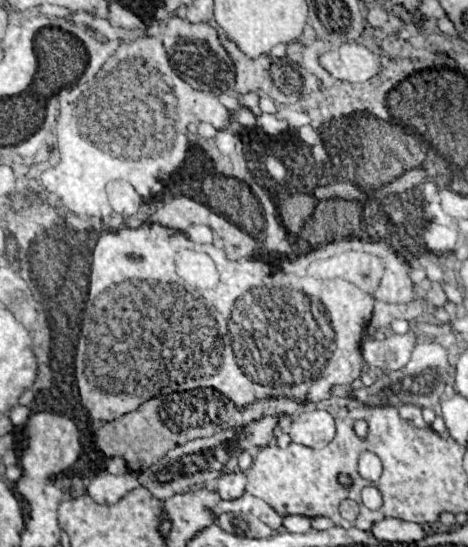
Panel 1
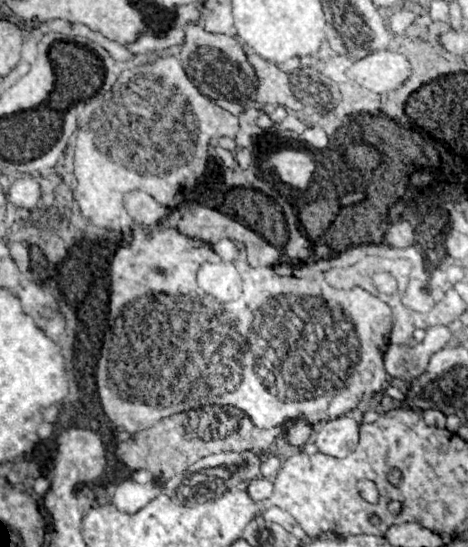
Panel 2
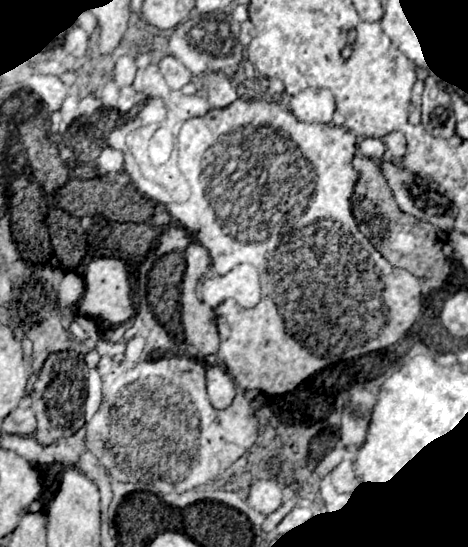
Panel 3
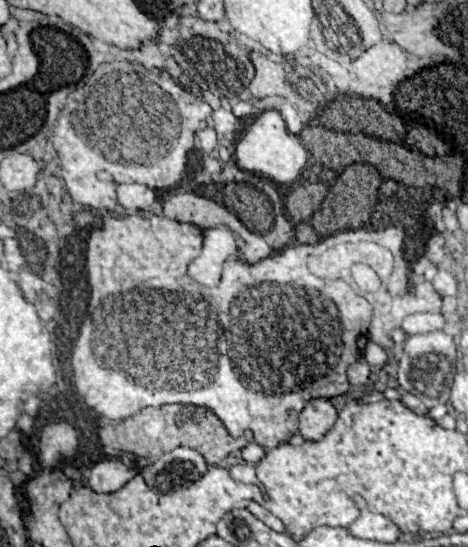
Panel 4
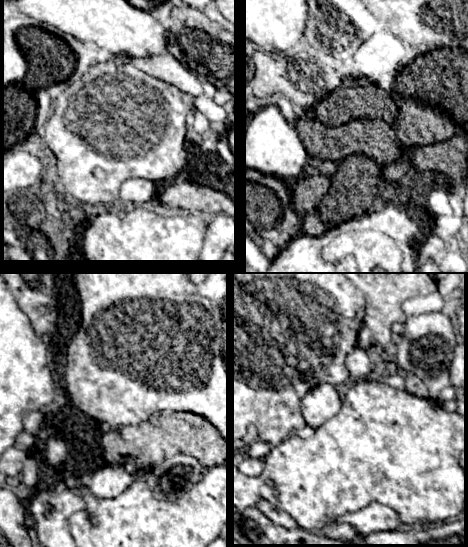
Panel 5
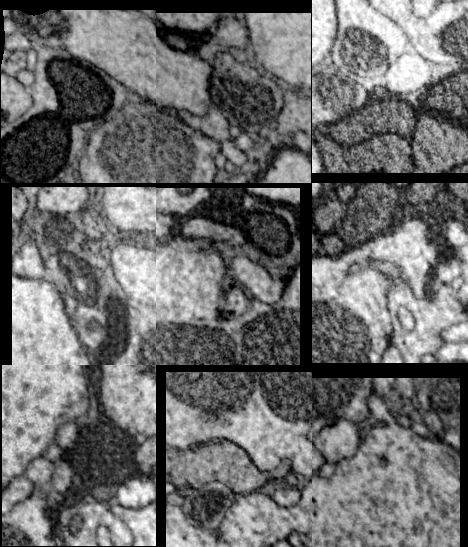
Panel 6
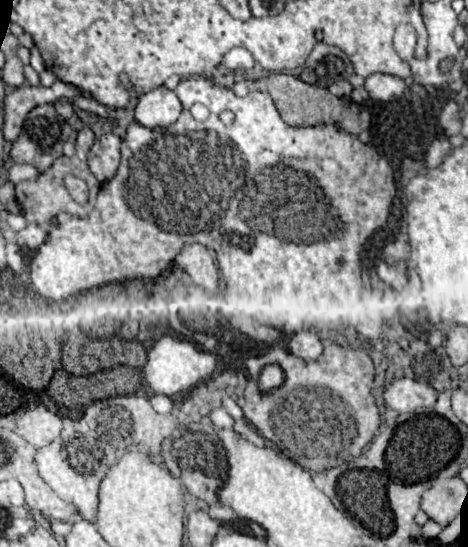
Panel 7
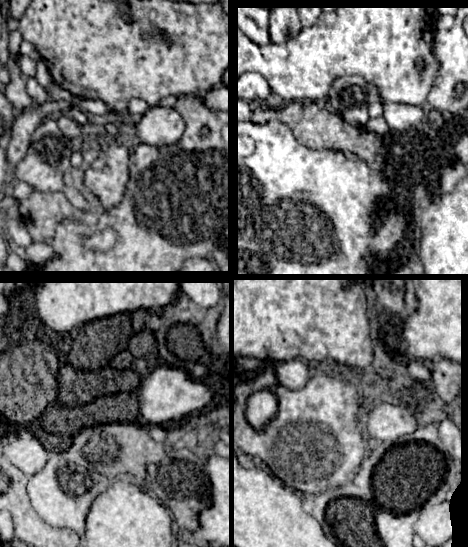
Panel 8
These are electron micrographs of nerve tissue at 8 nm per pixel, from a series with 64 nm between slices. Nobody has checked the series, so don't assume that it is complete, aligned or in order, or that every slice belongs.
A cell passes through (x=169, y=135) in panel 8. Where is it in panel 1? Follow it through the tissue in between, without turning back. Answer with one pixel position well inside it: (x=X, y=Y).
(x=316, y=429)

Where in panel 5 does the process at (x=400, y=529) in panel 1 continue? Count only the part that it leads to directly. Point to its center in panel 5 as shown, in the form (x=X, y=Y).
(x=375, y=518)

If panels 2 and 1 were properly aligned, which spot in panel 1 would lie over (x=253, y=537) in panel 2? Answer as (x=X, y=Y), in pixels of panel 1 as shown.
(x=229, y=526)

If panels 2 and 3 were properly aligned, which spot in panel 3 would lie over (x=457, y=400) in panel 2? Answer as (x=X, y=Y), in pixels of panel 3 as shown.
(x=222, y=23)

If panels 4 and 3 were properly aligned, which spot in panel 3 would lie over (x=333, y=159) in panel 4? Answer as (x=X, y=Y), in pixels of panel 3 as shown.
(x=79, y=234)

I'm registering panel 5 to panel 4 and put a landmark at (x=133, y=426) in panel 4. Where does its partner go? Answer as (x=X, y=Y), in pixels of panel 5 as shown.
(x=132, y=433)

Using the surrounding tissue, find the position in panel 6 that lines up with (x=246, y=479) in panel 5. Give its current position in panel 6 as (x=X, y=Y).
(x=277, y=510)

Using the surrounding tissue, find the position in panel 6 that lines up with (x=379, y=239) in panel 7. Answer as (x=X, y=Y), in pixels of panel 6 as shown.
(x=118, y=347)

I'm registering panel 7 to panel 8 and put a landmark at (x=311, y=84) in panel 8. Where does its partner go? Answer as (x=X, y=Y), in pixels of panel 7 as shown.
(x=294, y=57)

